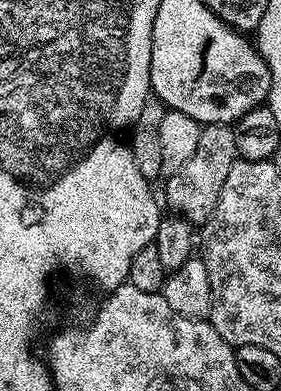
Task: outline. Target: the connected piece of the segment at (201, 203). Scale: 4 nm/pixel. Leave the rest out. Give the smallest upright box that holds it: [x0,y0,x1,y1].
[166,123,237,225]

